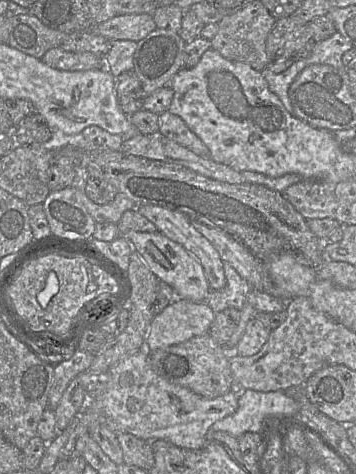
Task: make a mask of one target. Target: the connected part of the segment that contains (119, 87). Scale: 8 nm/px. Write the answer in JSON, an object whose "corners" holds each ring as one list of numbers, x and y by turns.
{"corners":[[126,71,115,78,116,99,119,108,127,116,143,110,146,93,135,71]]}

